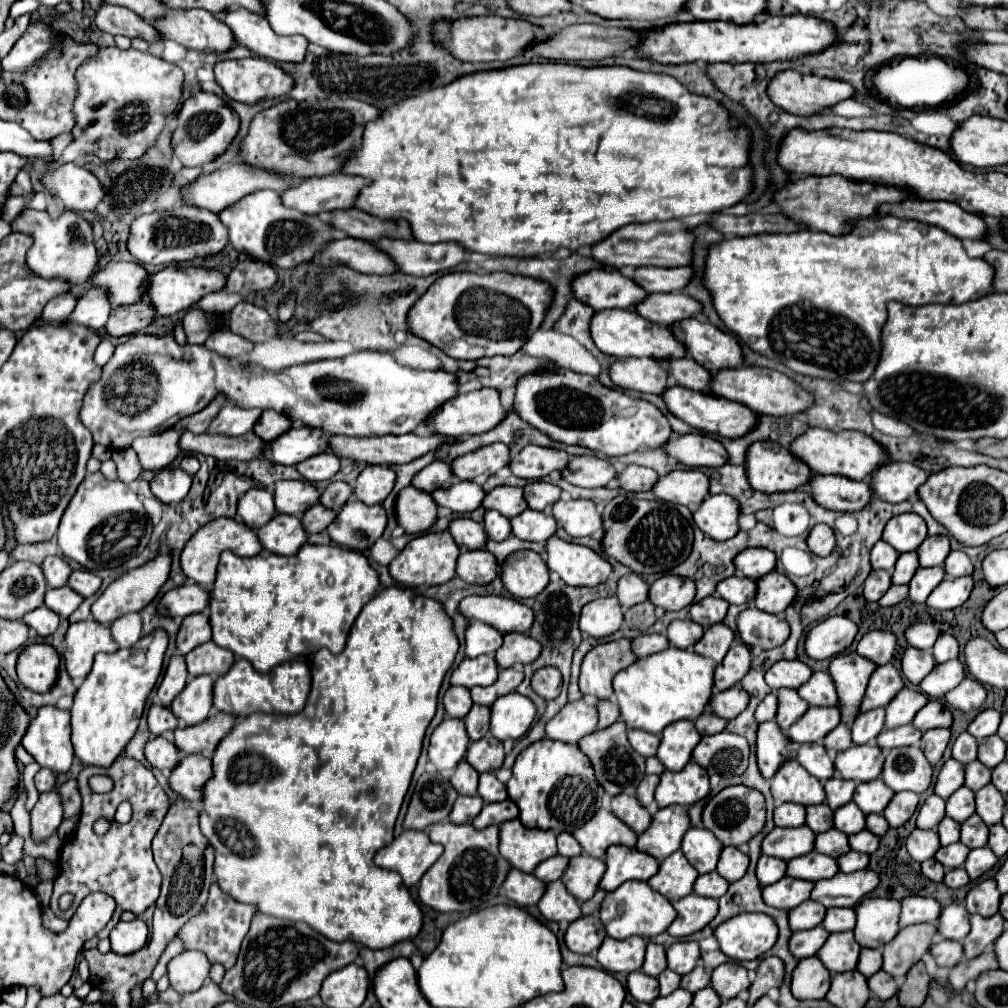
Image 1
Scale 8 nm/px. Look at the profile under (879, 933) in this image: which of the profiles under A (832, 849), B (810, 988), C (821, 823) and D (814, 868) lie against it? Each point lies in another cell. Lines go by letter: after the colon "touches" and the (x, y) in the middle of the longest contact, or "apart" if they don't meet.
A: apart
B: apart
C: apart
D: apart

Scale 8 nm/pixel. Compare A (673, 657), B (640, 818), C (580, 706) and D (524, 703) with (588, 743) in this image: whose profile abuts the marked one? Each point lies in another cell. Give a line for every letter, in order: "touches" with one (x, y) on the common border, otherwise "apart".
A: touches (625, 722)
B: touches (622, 790)
C: touches (585, 735)
D: apart

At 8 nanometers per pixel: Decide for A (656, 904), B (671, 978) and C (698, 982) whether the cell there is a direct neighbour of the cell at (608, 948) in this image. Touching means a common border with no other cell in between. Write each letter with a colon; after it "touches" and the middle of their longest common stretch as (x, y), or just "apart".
A: touches (627, 937)
B: apart
C: apart

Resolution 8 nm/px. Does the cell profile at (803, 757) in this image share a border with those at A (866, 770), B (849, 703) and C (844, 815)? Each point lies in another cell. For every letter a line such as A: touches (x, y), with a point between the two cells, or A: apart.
A: touches (834, 766)
B: apart
C: apart

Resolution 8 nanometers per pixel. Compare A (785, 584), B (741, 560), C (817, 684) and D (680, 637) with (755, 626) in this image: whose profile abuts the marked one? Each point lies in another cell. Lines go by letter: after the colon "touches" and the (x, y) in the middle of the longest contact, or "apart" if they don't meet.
A: touches (766, 611)
B: apart
C: apart
D: apart

